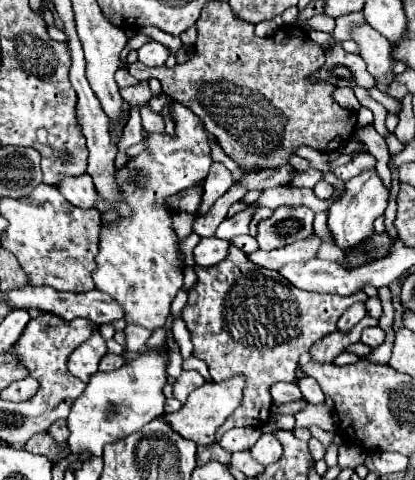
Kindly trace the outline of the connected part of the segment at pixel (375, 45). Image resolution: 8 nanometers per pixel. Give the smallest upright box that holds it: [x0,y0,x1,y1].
[351,23,395,93]

